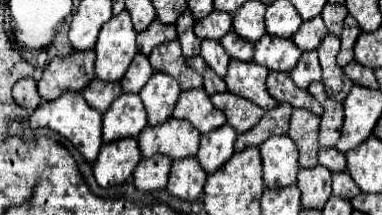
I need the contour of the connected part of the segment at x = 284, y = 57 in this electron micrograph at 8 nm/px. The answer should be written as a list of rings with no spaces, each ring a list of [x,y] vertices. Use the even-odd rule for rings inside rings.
[[[265,33],[257,43],[255,43],[255,55],[253,61],[259,65],[265,65],[267,69],[275,69],[275,71],[291,71],[299,57],[301,57],[301,49],[293,43],[293,39],[279,39],[279,37],[271,37],[269,33]]]

